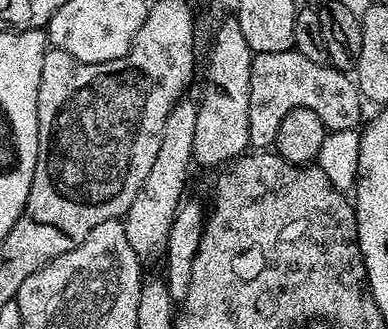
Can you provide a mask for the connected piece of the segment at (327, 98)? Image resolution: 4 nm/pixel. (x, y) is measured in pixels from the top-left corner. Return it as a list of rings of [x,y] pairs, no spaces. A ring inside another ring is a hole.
[[[296,49],[283,53],[256,53],[251,61],[251,89],[247,97],[249,147],[272,148],[279,133],[279,121],[283,121],[291,109],[300,107],[319,113],[329,131],[354,129],[362,122],[361,103],[363,96],[357,90],[356,82],[329,63],[311,61]]]

